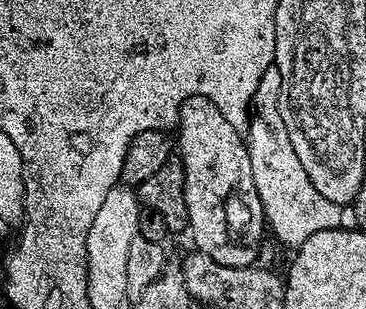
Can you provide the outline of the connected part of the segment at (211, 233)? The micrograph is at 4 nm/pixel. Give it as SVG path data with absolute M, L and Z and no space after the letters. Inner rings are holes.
M177 146L177 148L180 154L179 157L183 162L183 167L185 168L185 202L189 211L188 231L195 244L194 249L198 253L205 255L208 261L219 263L223 267L247 267L254 265L258 261L257 256L259 254L263 232L265 234L267 228L267 223L262 202L253 180L250 156L245 150L245 146Z

